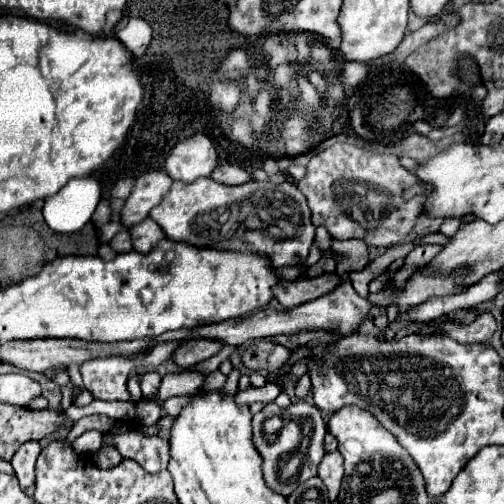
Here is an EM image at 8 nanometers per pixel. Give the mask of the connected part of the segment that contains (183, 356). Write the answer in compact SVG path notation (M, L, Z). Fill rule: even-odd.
M200 338L200 340L190 340L188 344L182 344L172 360L182 366L182 368L188 368L192 364L198 364L198 362L204 362L208 358L212 358L214 354L218 354L224 346L220 344L220 340L208 340L208 338Z

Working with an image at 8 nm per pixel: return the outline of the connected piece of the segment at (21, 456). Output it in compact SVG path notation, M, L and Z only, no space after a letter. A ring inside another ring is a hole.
M28 442L18 448L18 452L10 462L14 466L14 472L20 480L20 488L24 488L24 492L30 492L30 488L34 486L38 454L40 454L40 442Z

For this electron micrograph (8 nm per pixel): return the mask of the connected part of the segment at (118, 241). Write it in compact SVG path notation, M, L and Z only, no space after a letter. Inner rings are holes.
M128 230L118 232L118 234L112 238L110 246L112 246L118 254L122 254L122 252L130 252L130 250L132 250L132 238L130 238L130 232L128 232Z

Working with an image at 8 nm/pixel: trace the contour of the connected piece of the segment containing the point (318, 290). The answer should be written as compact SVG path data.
M324 274L316 278L298 278L294 282L290 280L278 282L276 288L272 288L272 292L284 308L294 308L322 294L328 294L336 286L338 286L338 278L334 274Z

